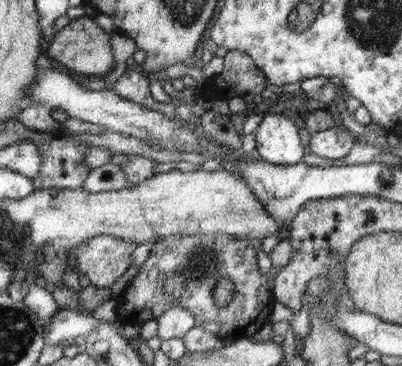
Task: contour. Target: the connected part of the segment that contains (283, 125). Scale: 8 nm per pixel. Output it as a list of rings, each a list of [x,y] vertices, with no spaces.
[[[262,114],[262,122],[258,126],[256,131],[256,155],[259,159],[268,162],[269,164],[276,165],[296,165],[302,156],[304,156],[304,146],[302,146],[302,140],[298,136],[298,128],[296,124],[290,120],[286,114]]]

